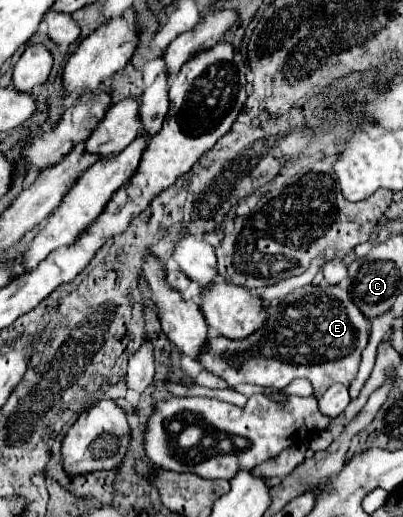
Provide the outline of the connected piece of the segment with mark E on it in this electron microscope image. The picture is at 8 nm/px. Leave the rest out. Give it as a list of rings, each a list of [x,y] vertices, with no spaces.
[[[321,281],[321,285],[305,285],[301,289],[291,291],[277,307],[271,309],[269,317],[265,319],[263,327],[259,327],[255,333],[247,335],[245,339],[229,339],[229,337],[207,337],[205,339],[205,349],[197,357],[197,363],[227,381],[229,387],[239,385],[239,383],[251,383],[259,385],[265,389],[271,389],[267,397],[271,401],[285,401],[287,395],[283,389],[299,377],[305,377],[313,385],[313,395],[321,397],[333,383],[341,383],[349,387],[353,379],[357,377],[359,361],[361,361],[361,351],[365,349],[369,341],[369,321],[361,313],[361,309],[353,303],[351,295],[341,287],[341,285],[329,285],[327,281]]]

